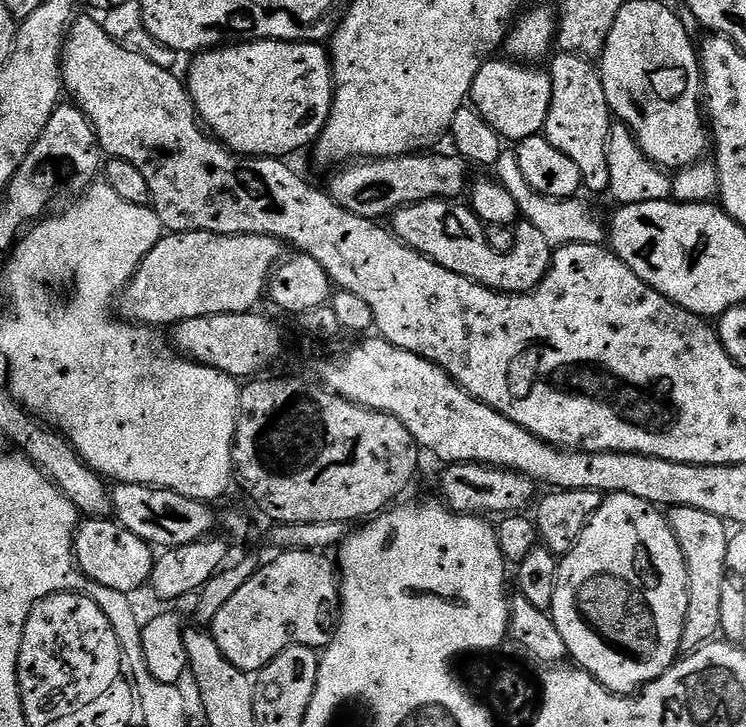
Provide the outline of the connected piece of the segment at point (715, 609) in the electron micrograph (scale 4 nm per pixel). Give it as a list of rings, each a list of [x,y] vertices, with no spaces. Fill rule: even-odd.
[[[694,506],[670,508],[666,515],[670,530],[674,530],[674,538],[678,538],[678,546],[682,546],[682,558],[688,571],[688,605],[680,639],[681,653],[687,654],[721,635],[722,578],[726,574],[730,528],[714,514],[706,514],[706,510],[694,510]]]

